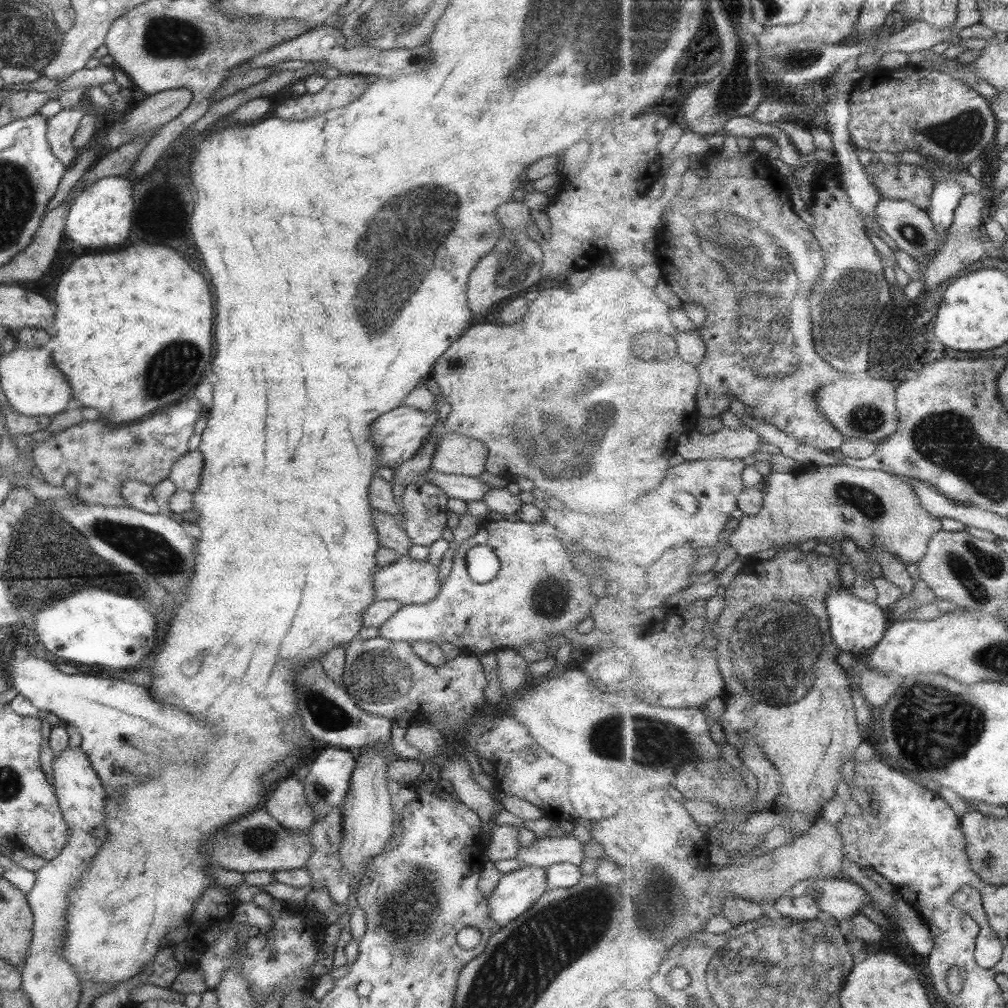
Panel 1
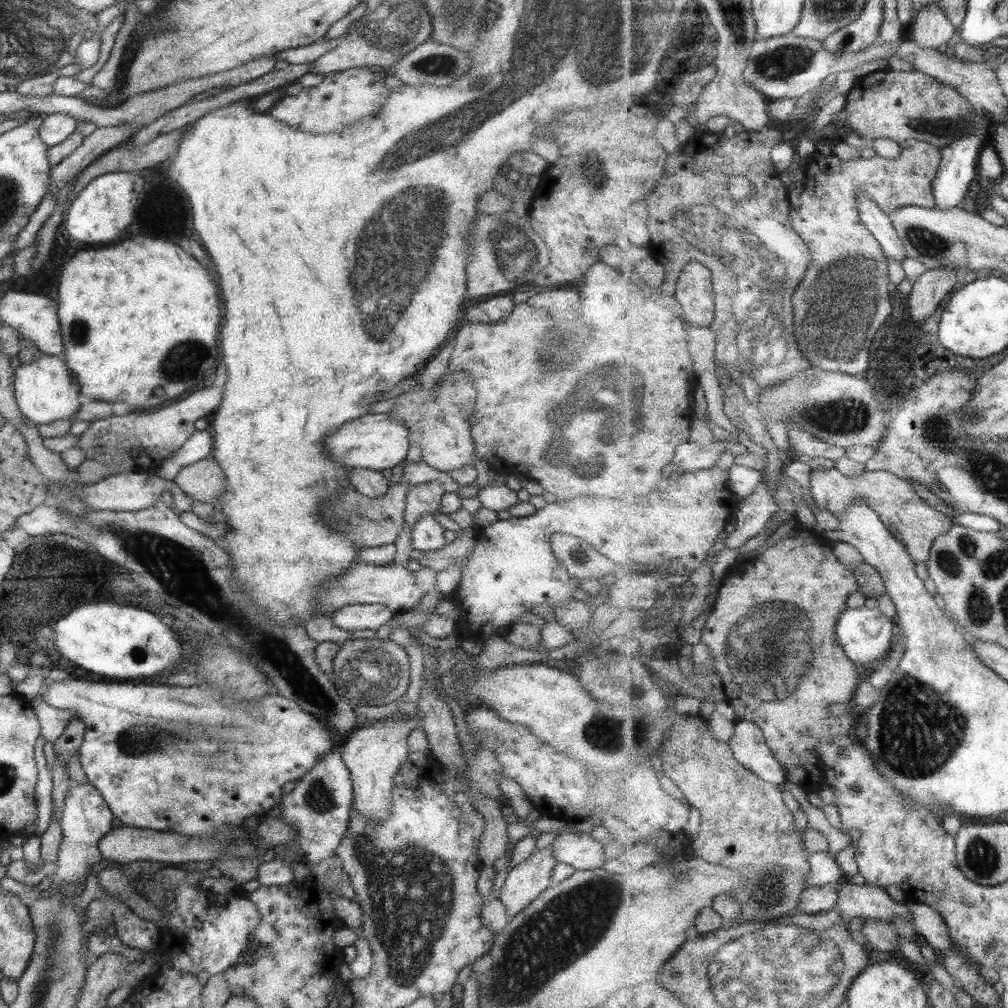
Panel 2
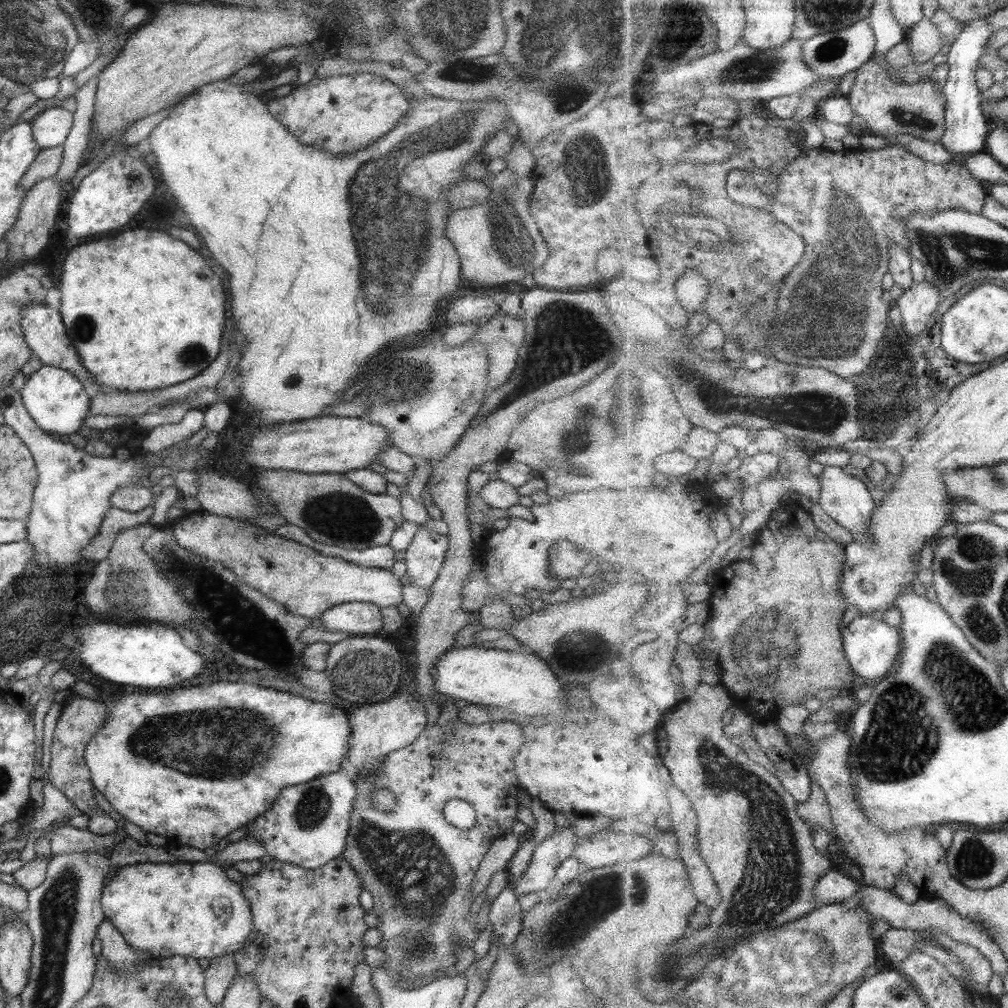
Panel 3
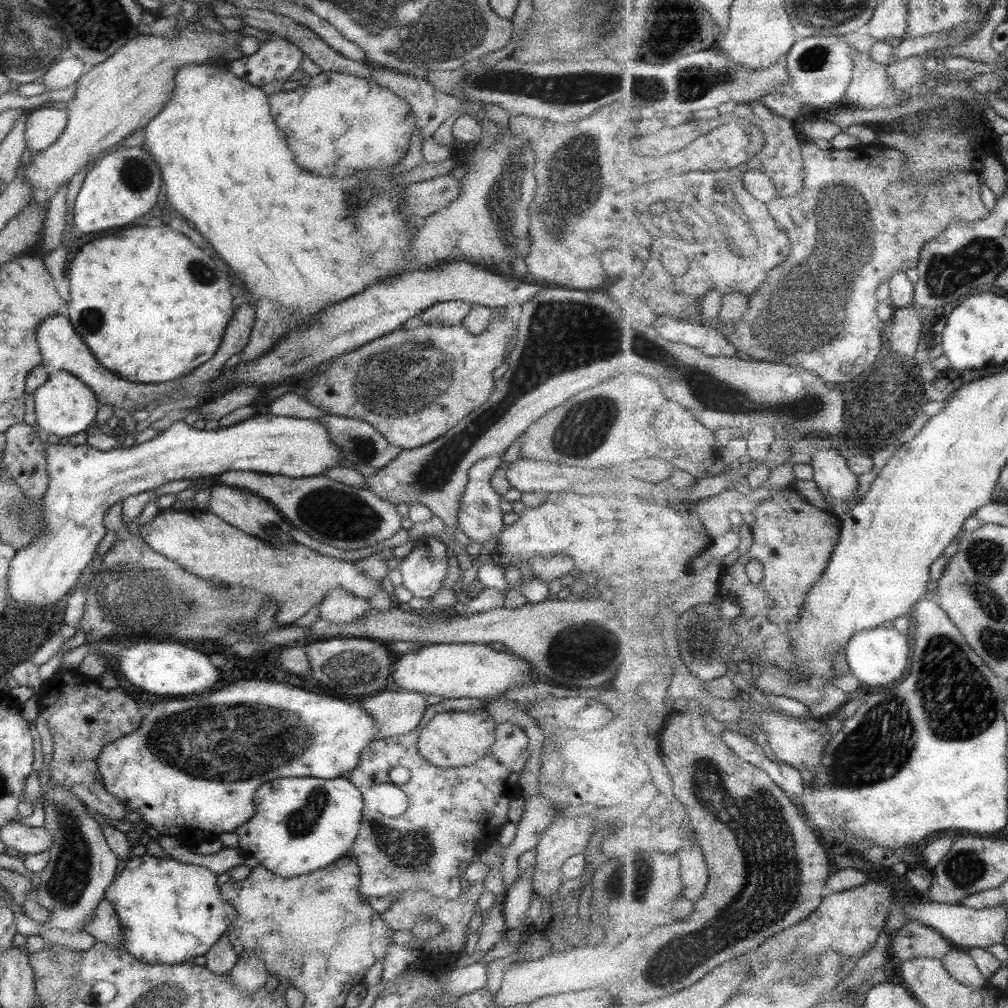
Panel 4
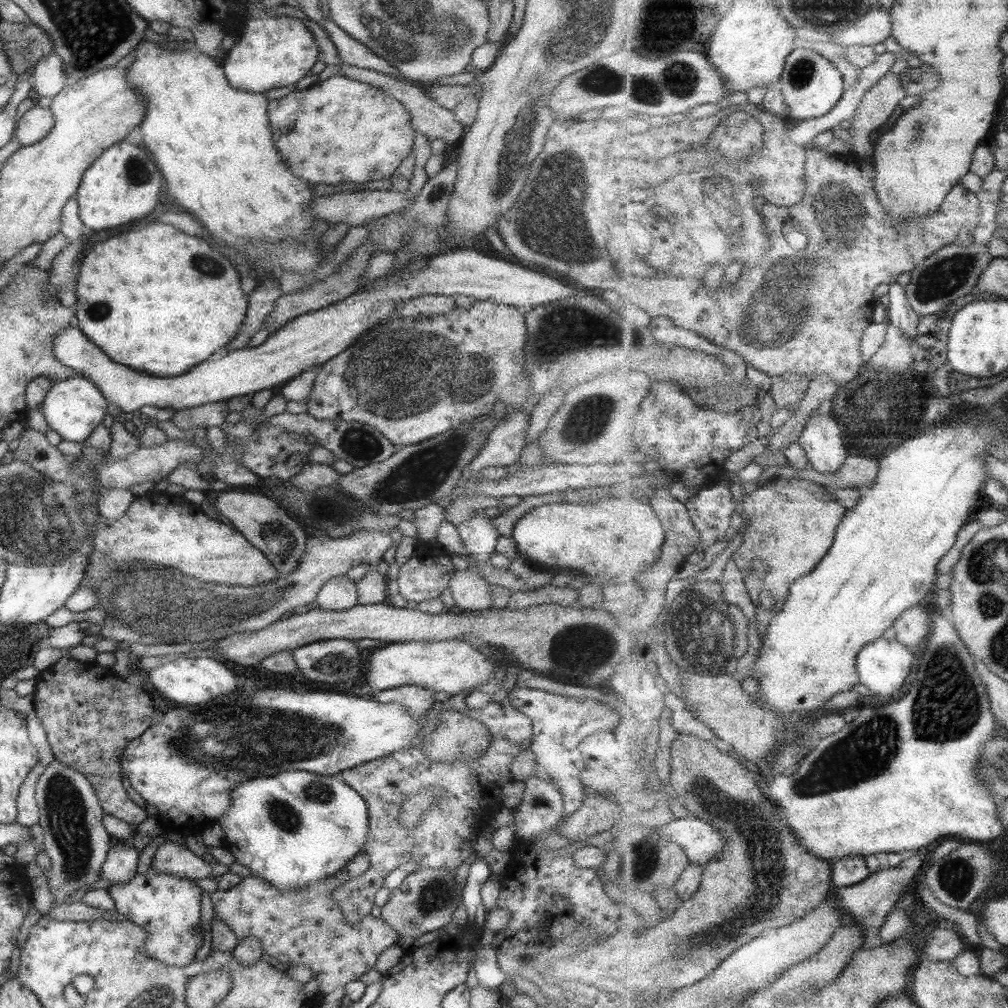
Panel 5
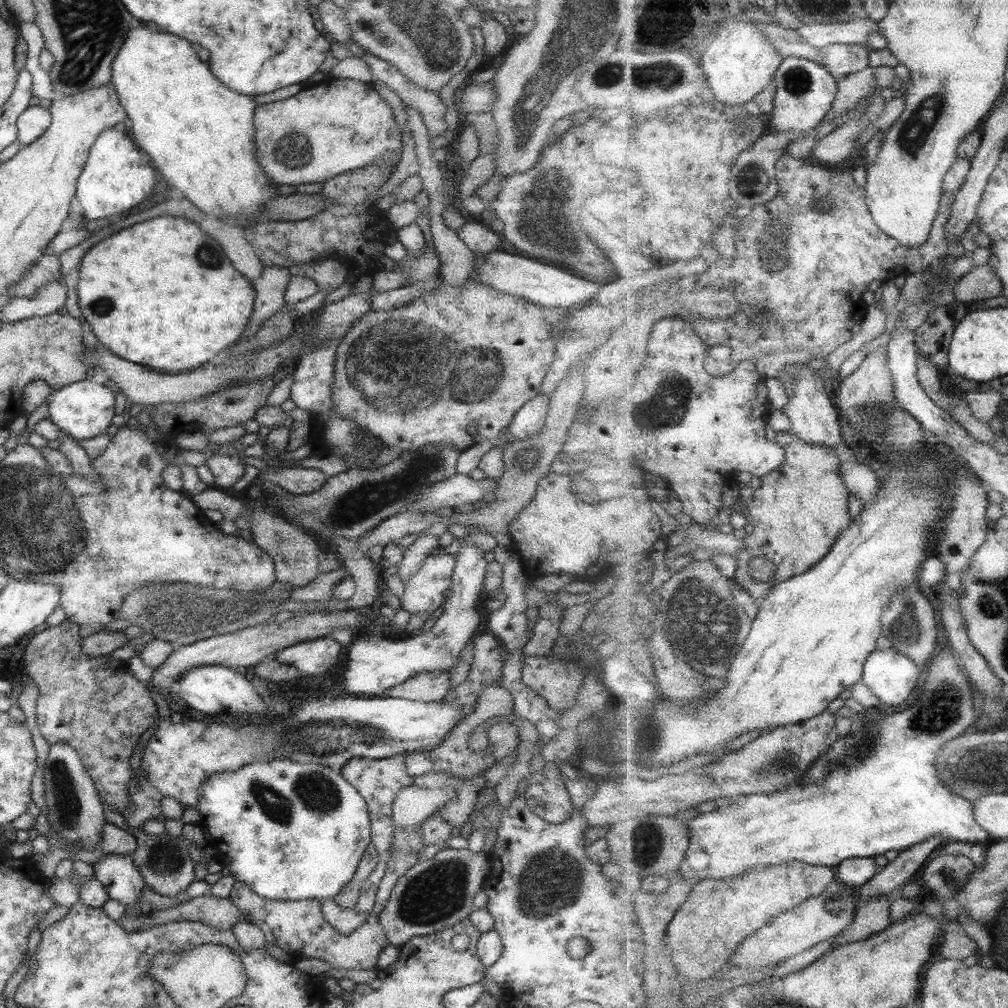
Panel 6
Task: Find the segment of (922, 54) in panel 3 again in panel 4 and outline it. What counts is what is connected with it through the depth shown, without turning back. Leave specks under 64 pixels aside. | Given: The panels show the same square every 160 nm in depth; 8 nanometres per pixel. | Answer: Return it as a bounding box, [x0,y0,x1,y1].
[887,55,930,92]

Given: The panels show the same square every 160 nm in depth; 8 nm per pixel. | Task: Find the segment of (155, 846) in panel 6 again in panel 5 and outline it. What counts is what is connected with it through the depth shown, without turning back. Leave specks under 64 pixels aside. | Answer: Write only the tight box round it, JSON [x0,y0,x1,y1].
[150,839,228,880]

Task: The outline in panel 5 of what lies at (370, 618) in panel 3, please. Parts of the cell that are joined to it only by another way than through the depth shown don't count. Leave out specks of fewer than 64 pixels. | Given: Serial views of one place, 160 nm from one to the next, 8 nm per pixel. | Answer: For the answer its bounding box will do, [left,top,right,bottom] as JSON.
[314,575,356,612]

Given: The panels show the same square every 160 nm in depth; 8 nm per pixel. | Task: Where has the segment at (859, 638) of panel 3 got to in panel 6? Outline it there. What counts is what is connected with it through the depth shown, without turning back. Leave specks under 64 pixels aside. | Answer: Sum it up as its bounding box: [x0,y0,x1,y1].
[863,649,920,706]

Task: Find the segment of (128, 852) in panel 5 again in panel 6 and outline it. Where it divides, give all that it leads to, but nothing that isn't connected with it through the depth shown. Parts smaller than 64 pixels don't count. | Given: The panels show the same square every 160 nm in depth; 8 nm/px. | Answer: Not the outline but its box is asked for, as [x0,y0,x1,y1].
[92,854,143,908]

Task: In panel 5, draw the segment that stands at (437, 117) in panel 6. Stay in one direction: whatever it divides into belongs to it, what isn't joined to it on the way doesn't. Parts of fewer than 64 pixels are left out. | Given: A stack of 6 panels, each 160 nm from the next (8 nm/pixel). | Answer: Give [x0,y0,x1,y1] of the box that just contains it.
[321,20,409,82]

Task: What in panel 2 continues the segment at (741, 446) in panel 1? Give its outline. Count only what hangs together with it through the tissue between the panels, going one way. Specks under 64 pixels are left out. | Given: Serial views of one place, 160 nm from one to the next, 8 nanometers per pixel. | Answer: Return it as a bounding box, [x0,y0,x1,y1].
[672,440,729,472]

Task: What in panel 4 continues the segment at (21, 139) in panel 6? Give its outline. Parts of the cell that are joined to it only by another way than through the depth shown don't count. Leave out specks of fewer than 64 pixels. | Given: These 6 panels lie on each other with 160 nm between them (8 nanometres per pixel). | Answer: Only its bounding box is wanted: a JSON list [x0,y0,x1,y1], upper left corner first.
[24,105,65,156]

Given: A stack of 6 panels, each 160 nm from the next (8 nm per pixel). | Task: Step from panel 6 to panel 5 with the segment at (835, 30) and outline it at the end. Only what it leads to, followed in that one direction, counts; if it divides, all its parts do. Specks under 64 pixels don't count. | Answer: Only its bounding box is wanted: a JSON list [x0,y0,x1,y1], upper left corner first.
[833,8,893,47]

